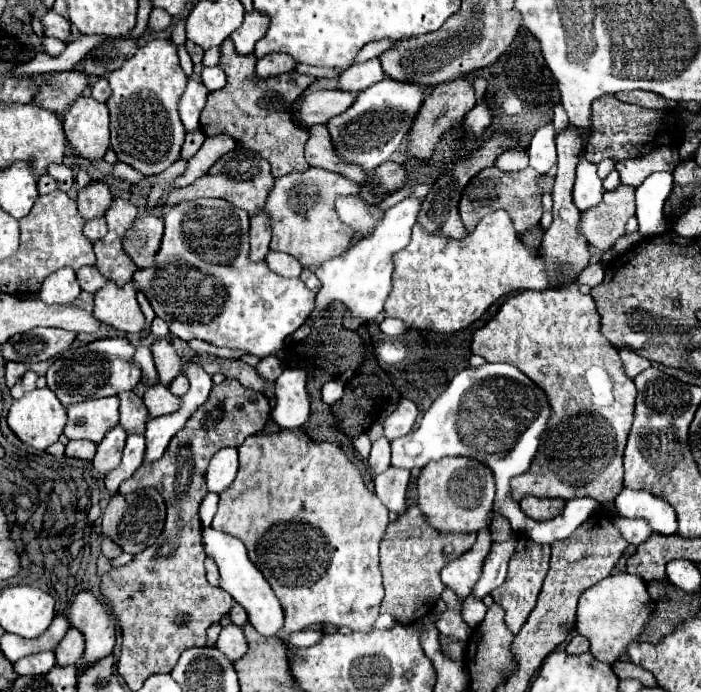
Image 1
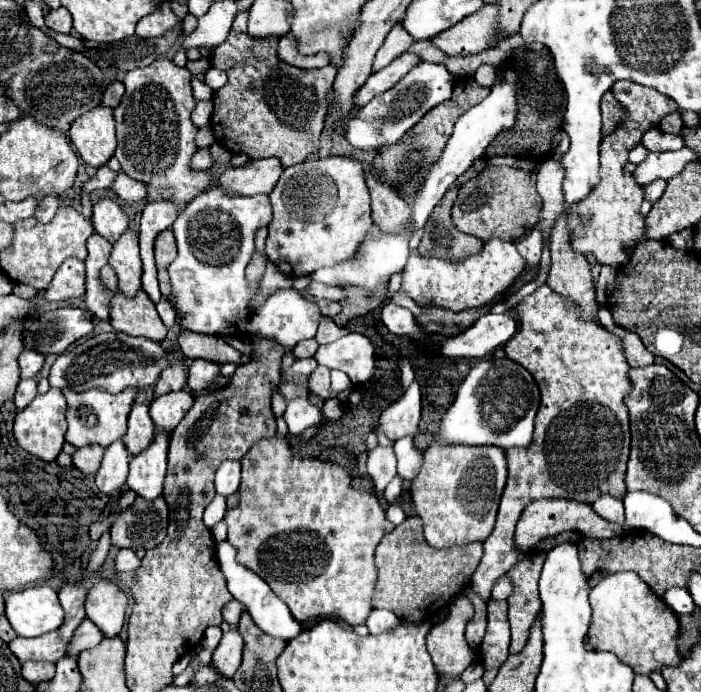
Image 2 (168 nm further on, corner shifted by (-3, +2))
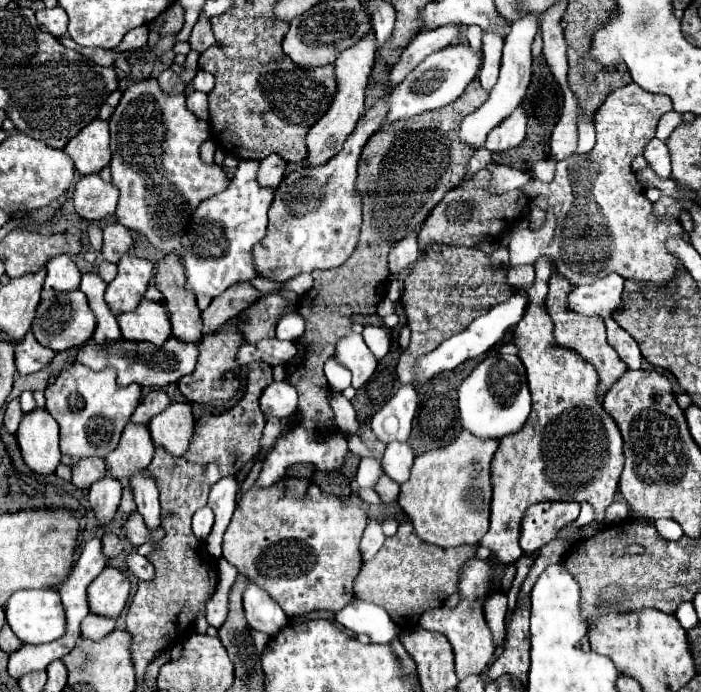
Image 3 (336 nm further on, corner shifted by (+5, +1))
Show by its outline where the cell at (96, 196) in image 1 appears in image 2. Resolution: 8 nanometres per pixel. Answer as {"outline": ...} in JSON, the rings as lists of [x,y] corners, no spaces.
{"outline":[[[99,198],[93,204],[91,222],[95,226],[95,232],[107,238],[109,242],[115,242],[121,236],[121,232],[125,232],[125,228],[129,226],[125,212],[111,198]]]}

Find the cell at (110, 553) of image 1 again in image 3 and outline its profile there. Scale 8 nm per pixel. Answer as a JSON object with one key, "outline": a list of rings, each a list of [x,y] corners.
{"outline":[[[129,553],[127,557],[127,567],[129,571],[139,577],[141,581],[151,581],[155,577],[155,567],[147,557],[141,557],[139,553]]]}

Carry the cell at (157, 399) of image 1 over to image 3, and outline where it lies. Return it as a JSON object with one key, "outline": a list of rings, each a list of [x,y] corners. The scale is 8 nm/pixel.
{"outline":[[[171,403],[163,415],[157,415],[149,423],[149,433],[155,445],[169,451],[173,457],[183,457],[193,437],[193,413],[189,403]]]}

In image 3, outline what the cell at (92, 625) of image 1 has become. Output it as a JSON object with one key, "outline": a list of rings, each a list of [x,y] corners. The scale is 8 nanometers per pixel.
{"outline":[[[105,567],[103,573],[89,585],[89,609],[97,615],[117,617],[127,605],[131,591],[129,573],[117,567]]]}

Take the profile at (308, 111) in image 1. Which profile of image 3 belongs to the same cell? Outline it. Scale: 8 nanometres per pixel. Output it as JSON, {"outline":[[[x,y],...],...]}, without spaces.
{"outline":[[[449,23],[449,25],[443,25],[443,27],[437,27],[433,31],[423,31],[419,33],[411,43],[409,47],[403,51],[399,63],[391,69],[389,73],[389,79],[383,81],[385,89],[393,87],[393,85],[399,85],[409,71],[413,71],[427,55],[431,55],[433,51],[439,51],[451,43],[455,43],[459,39],[459,31],[461,31],[461,25],[455,25],[455,23]]]}

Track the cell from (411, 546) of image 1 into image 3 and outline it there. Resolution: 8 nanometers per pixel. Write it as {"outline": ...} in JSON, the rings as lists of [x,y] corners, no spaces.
{"outline":[[[405,521],[399,525],[397,535],[385,539],[385,545],[375,559],[363,563],[353,587],[355,597],[381,605],[401,631],[411,631],[417,627],[417,621],[425,611],[441,607],[449,595],[457,593],[459,569],[475,551],[475,545],[443,549],[425,543],[417,537],[413,525]]]}

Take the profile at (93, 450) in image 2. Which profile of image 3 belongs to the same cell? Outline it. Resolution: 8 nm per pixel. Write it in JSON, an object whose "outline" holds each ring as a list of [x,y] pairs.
{"outline":[[[83,459],[73,467],[73,485],[79,489],[89,489],[95,481],[103,479],[107,473],[103,459]]]}

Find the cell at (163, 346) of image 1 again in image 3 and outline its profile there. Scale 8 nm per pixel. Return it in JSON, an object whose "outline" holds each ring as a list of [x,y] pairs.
{"outline":[[[151,389],[149,395],[143,399],[143,403],[141,403],[141,405],[135,409],[135,413],[131,415],[131,421],[133,421],[135,425],[147,425],[155,415],[159,415],[161,411],[165,411],[169,403],[171,403],[171,401],[169,401],[169,397],[167,397],[165,391],[161,391],[161,389]]]}

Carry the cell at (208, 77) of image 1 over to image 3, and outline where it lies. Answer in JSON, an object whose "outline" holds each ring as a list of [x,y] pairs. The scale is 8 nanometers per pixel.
{"outline":[[[199,71],[195,75],[195,79],[193,79],[193,87],[197,91],[203,91],[203,93],[209,93],[213,89],[213,85],[215,85],[215,77],[211,73],[207,73],[207,71]]]}

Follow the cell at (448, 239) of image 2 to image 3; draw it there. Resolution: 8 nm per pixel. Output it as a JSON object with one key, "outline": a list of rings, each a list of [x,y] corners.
{"outline":[[[433,245],[429,251],[425,251],[425,257],[421,261],[417,261],[411,271],[407,273],[407,277],[403,279],[403,307],[409,319],[409,327],[411,327],[411,343],[409,347],[401,353],[399,363],[397,363],[397,375],[401,383],[409,383],[415,379],[415,361],[417,357],[431,353],[433,349],[437,349],[445,339],[465,331],[465,327],[477,319],[477,315],[487,313],[489,309],[493,309],[495,305],[499,305],[501,301],[507,301],[511,295],[517,293],[515,287],[511,287],[507,283],[507,267],[493,267],[489,263],[489,255],[485,255],[483,251],[477,251],[475,247],[441,247],[441,245]]]}

